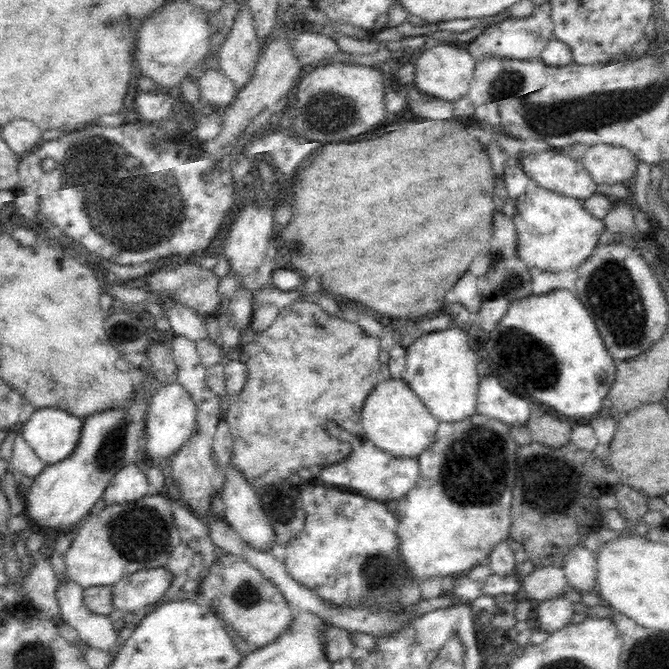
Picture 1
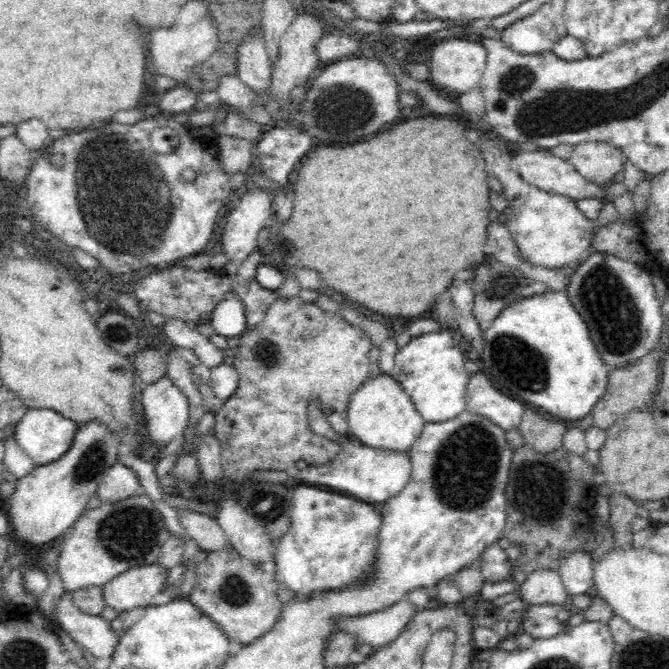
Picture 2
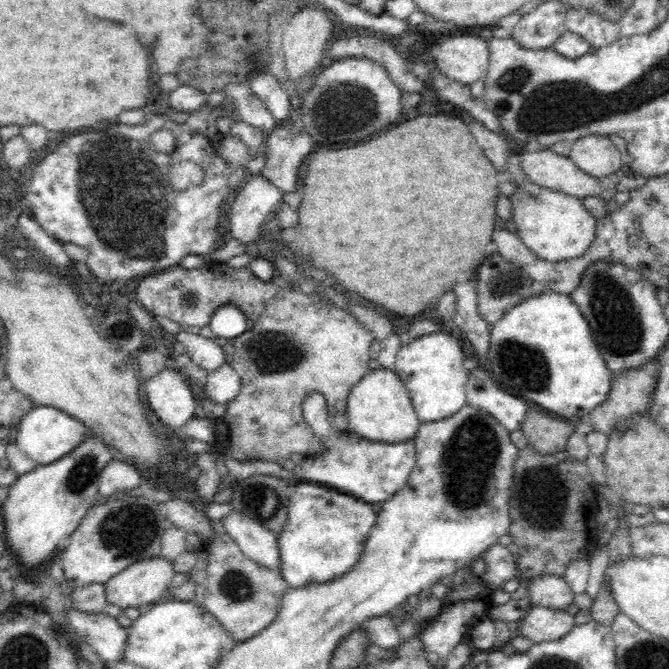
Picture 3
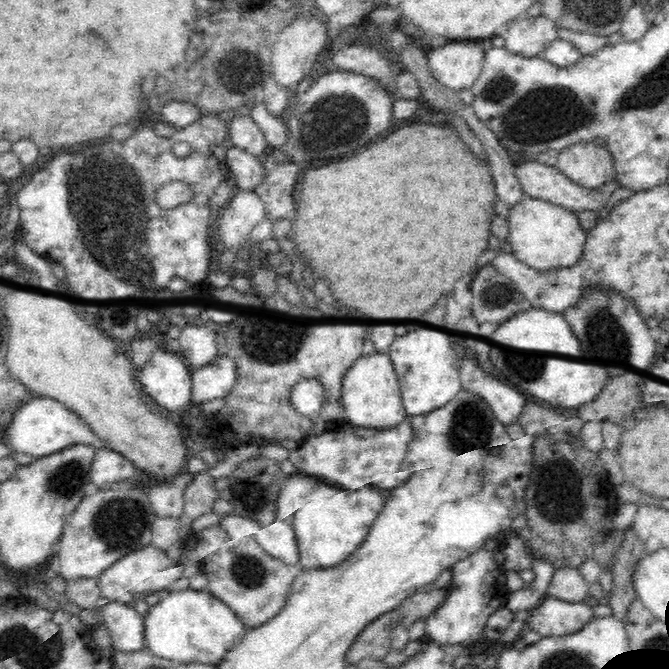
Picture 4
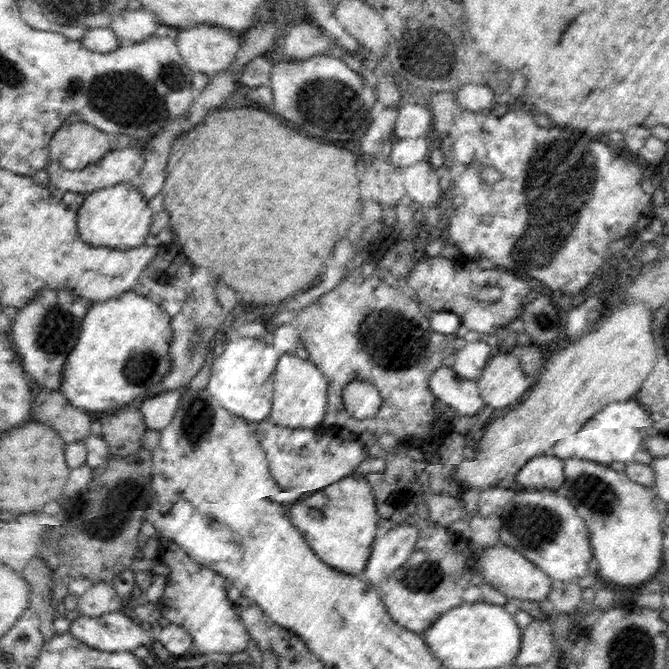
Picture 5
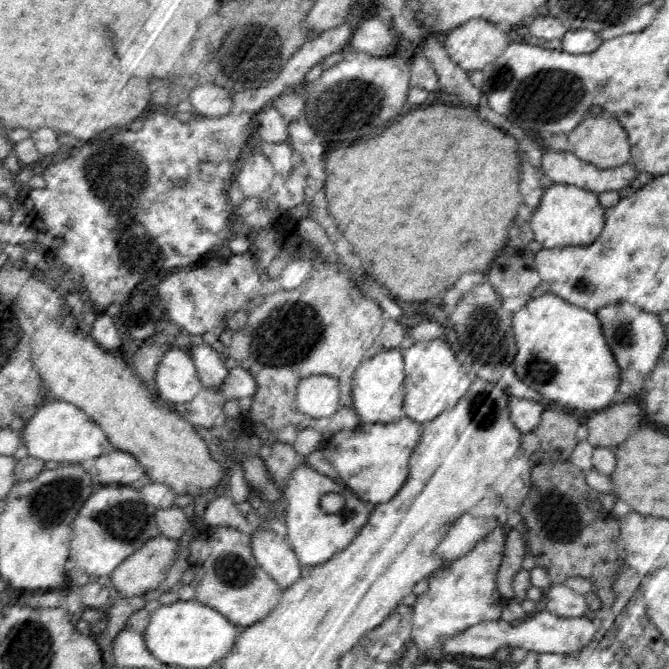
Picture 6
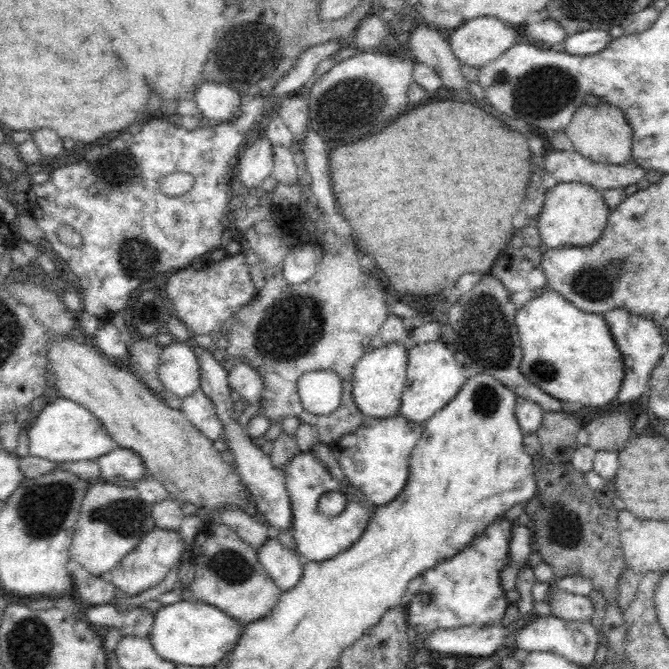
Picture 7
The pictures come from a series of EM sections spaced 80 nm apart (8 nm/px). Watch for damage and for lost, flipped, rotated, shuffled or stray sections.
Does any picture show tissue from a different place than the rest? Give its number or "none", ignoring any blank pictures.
none

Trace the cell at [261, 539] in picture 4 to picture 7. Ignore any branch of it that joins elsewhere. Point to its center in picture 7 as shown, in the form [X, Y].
[284, 567]

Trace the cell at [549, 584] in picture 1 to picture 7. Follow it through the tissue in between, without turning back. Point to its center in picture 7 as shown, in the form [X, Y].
[570, 607]

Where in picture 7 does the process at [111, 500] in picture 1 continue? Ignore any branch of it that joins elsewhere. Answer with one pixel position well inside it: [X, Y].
[118, 463]

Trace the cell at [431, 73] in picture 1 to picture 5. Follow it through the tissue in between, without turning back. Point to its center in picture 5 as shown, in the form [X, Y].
[207, 50]

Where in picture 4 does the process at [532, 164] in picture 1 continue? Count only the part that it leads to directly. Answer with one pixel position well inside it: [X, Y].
[537, 180]

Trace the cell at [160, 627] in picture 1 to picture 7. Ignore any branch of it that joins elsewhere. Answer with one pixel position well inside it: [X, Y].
[191, 633]

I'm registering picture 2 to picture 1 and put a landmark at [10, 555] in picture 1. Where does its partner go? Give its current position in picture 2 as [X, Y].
[0, 558]

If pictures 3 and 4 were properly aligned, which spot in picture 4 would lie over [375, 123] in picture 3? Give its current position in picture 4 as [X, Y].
[363, 137]

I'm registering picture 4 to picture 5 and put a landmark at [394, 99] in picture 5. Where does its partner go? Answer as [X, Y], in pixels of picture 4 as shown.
[270, 116]

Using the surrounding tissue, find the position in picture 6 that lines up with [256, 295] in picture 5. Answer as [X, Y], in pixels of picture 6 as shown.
[421, 296]

